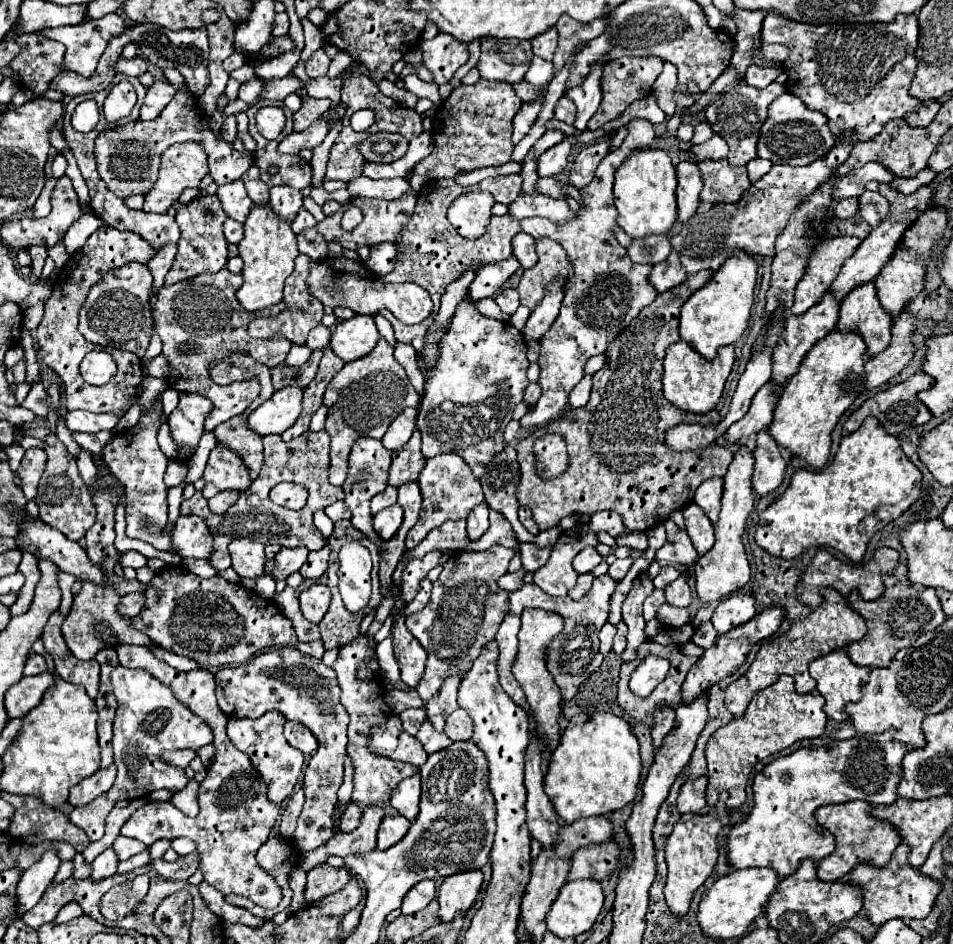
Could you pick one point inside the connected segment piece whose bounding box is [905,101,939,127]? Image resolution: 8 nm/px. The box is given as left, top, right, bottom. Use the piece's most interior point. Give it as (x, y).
(922, 117)

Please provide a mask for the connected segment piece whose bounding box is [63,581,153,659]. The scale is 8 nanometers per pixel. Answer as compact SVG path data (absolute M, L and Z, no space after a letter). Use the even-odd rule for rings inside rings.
M81 581L81 589L73 597L71 613L63 621L65 643L67 643L69 651L77 659L93 659L97 655L97 651L103 649L103 641L93 631L93 623L95 621L107 621L107 623L111 623L111 629L117 635L119 643L129 643L129 645L151 645L153 643L147 635L143 635L141 631L135 631L135 627L131 627L131 617L123 617L117 611L119 603L121 603L121 597L119 597L119 593L111 585L107 587L107 585L97 585L97 583L91 583L91 581Z

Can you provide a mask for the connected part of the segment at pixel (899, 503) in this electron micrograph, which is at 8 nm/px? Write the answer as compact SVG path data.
M867 417L855 433L841 439L839 451L835 453L831 465L817 473L797 471L793 475L789 489L759 515L755 541L767 553L783 559L795 559L811 547L833 547L845 553L851 561L859 563L867 551L871 537L895 521L899 515L903 515L921 497L921 485L923 475L903 453L899 439L889 435L875 417Z

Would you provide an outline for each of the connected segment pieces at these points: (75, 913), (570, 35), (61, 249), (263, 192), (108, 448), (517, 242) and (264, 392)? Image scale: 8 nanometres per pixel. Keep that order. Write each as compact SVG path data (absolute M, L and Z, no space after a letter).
M67 903L67 905L57 913L55 923L67 923L67 921L79 917L79 915L83 915L83 909L79 907L79 903Z
M563 15L557 21L557 31L559 31L559 47L555 51L553 57L553 65L559 71L563 67L563 63L567 61L569 53L573 51L573 47L581 41L591 41L595 37L599 37L603 33L603 27L607 25L607 17L603 19L595 19L591 23L579 23L575 19L571 19L569 15Z
M59 241L57 245L50 247L47 249L48 256L52 258L55 263L55 267L63 270L65 265L67 265L67 261L71 258L71 256L67 253L63 241Z
M251 165L249 171L245 171L241 179L247 187L249 197L253 199L253 205L267 205L269 203L269 185L261 181L257 165Z
M157 399L149 411L145 411L135 427L125 433L117 433L105 447L101 457L109 465L111 473L125 485L127 489L127 537L141 539L151 543L155 549L167 551L171 549L169 535L161 535L161 529L167 525L167 485L163 483L163 473L167 469L169 459L159 449L157 431L161 427L163 403Z
M519 233L515 239L513 239L513 255L519 259L519 263L529 269L535 265L535 259L539 259L535 255L535 239L527 233Z
M231 353L231 355L227 355L227 359L213 363L211 379L219 385L229 385L233 381L243 381L243 379L257 379L261 383L261 395L251 403L251 409L257 409L275 391L273 383L271 383L269 367L263 363L257 363L255 359L251 359L243 353Z

